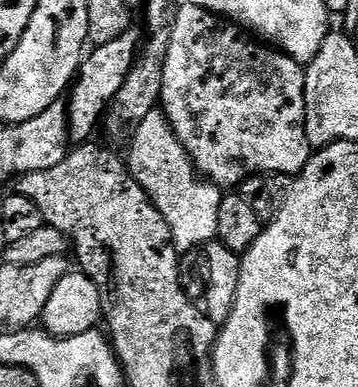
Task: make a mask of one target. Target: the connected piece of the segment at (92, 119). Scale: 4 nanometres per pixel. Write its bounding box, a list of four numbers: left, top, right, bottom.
[68,26,143,144]

